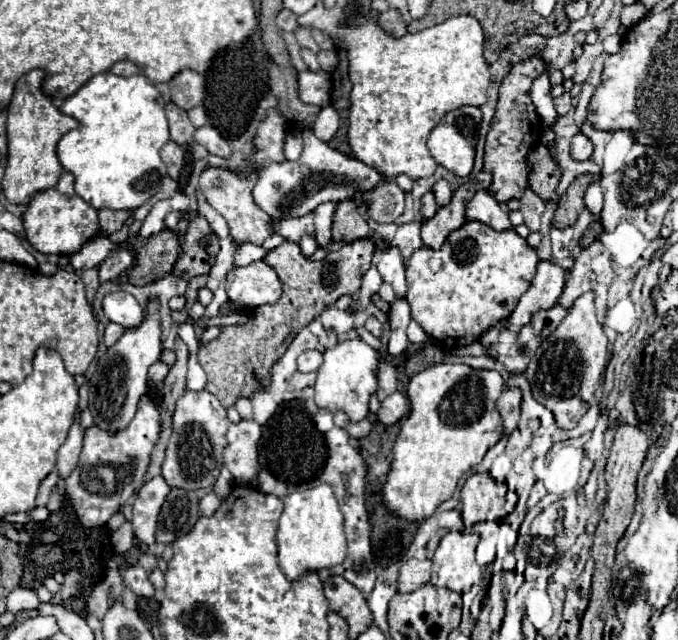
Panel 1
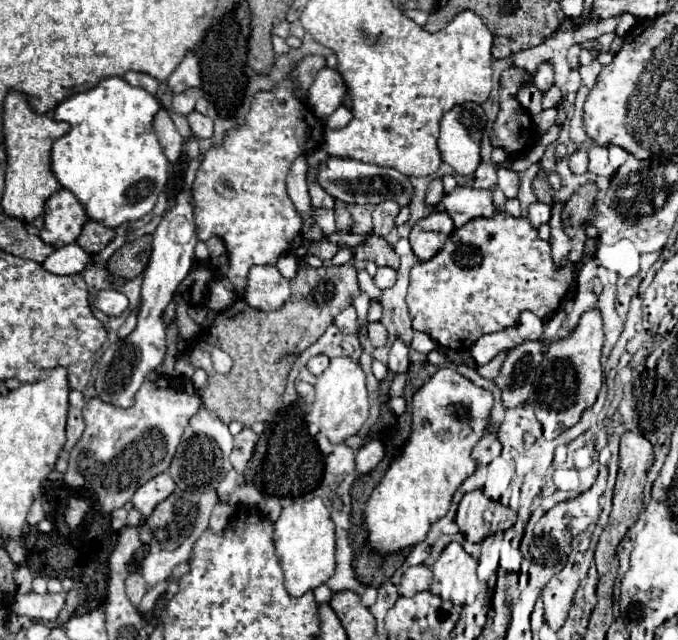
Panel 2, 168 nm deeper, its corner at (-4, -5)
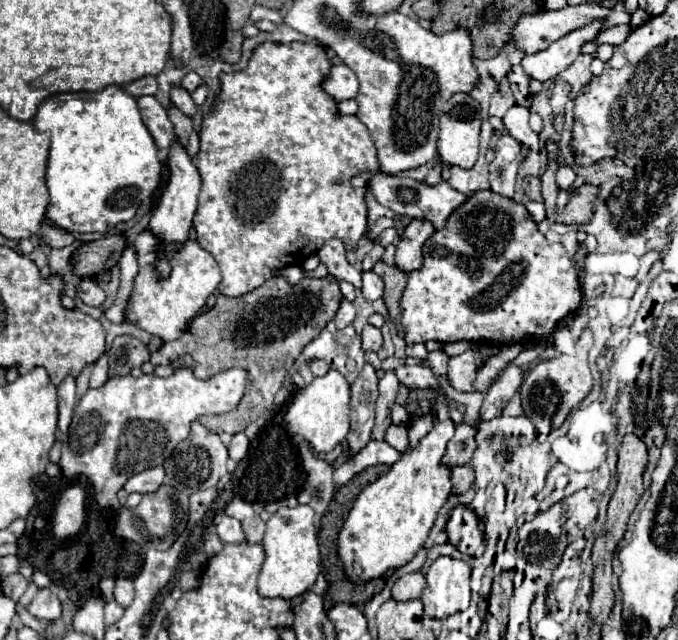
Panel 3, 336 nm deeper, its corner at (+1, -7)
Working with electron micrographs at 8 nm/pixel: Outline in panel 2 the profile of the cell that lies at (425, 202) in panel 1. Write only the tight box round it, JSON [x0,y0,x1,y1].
[425,178,445,208]

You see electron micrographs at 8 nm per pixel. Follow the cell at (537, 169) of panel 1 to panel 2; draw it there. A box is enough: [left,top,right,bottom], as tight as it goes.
[533,170,553,204]

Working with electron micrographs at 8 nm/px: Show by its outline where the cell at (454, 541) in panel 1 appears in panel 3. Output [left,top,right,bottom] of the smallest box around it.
[424,556,470,618]

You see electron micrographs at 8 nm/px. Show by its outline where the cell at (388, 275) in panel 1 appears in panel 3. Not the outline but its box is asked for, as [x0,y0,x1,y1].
[362,272,384,302]

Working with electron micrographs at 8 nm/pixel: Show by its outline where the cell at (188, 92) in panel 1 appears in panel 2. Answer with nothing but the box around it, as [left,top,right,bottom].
[167,52,201,94]

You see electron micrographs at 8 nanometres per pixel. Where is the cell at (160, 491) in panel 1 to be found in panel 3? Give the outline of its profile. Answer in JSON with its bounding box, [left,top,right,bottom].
[124,468,164,494]

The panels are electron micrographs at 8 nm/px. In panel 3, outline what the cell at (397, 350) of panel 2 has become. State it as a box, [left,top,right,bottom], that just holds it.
[372,370,398,440]

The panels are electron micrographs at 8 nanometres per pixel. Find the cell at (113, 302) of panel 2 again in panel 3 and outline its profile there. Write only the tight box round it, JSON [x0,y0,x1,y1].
[76,278,106,308]

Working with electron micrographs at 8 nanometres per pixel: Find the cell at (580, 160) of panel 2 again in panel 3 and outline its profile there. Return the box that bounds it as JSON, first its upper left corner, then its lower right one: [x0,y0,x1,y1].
[558,166,576,190]

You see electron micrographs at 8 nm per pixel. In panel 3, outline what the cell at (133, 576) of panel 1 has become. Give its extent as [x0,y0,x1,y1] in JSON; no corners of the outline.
[114,578,134,606]

